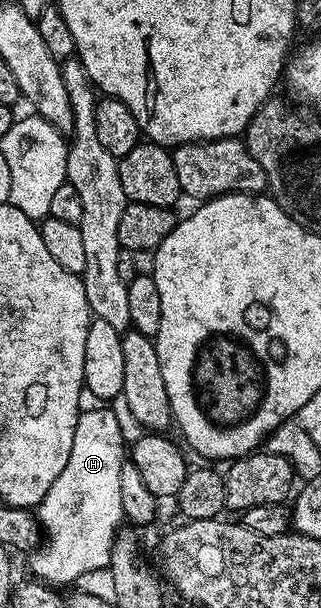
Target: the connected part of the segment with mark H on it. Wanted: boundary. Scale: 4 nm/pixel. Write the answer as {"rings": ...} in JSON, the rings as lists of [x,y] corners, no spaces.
{"rings":[[[94,407],[81,410],[66,466],[36,507],[46,542],[29,554],[31,574],[56,587],[86,573],[105,570],[116,532],[124,521],[120,469],[126,460],[126,442],[112,409]]]}

